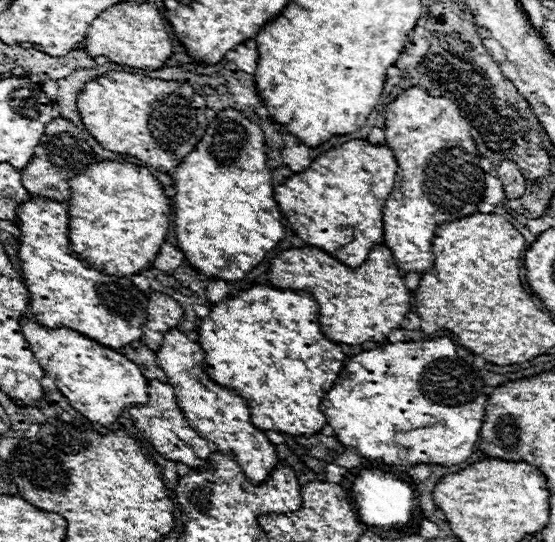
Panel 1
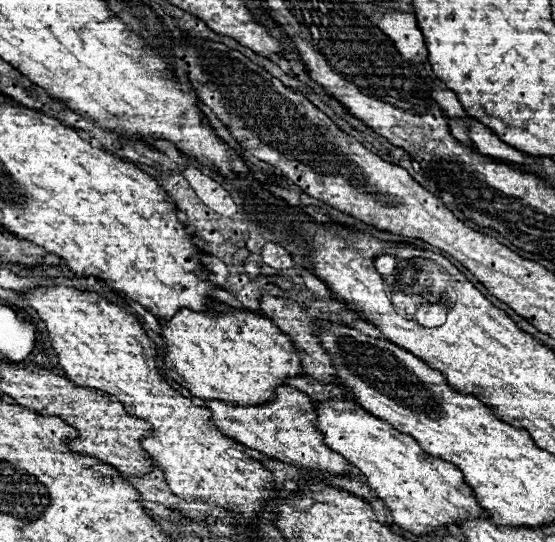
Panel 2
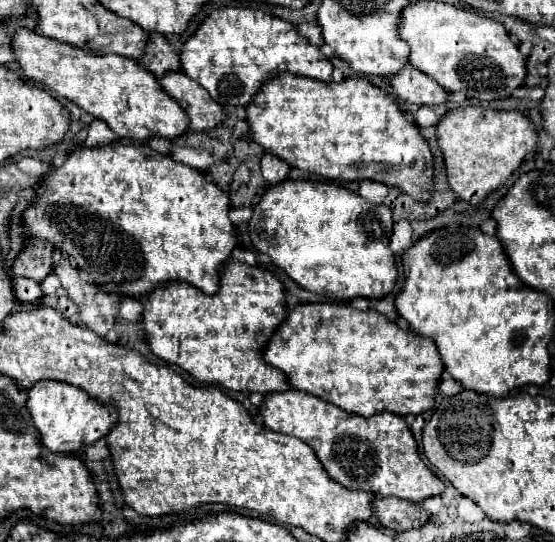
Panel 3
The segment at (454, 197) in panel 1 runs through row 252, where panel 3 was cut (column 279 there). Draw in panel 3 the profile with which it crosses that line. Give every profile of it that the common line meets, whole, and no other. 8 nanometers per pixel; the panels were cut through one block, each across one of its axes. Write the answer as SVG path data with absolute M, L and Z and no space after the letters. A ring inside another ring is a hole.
M292 388L288 392L266 394L264 404L260 406L260 416L266 428L296 436L312 446L326 466L326 472L350 490L374 492L378 498L398 496L410 502L422 502L444 492L444 482L422 462L416 440L406 420L398 414L378 412L368 420L356 414L354 420L354 414L344 412L314 394Z

